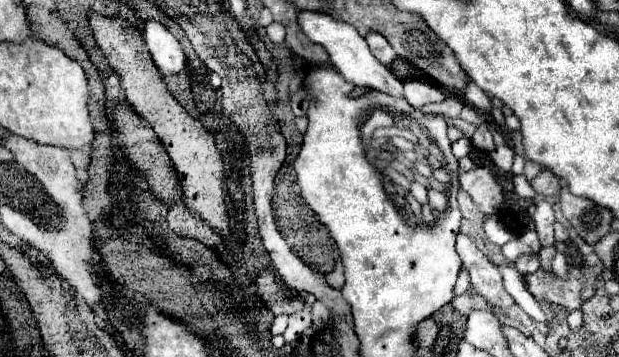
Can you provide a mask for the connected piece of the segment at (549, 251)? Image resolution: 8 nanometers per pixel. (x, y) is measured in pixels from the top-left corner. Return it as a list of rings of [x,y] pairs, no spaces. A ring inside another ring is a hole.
[[[541,246],[541,250],[537,252],[541,270],[543,270],[545,274],[553,274],[553,272],[551,272],[551,262],[553,262],[553,256],[555,256],[555,254],[557,254],[555,246]]]

